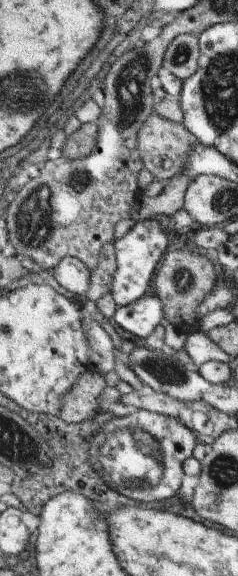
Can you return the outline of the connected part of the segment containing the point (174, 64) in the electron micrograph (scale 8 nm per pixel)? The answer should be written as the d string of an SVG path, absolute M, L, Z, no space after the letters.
M180 34L173 39L163 55L162 67L184 81L199 66L199 35Z

